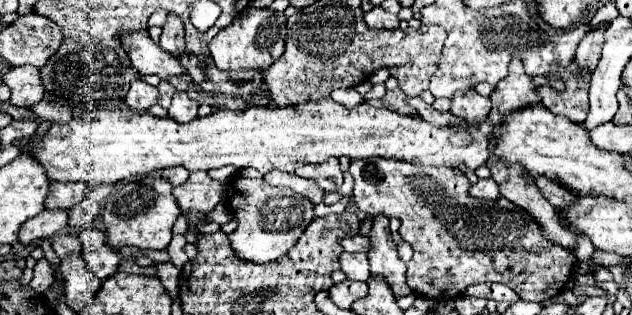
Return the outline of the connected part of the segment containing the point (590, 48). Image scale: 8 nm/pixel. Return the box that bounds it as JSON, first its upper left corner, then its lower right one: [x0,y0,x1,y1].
[577,24,609,70]

